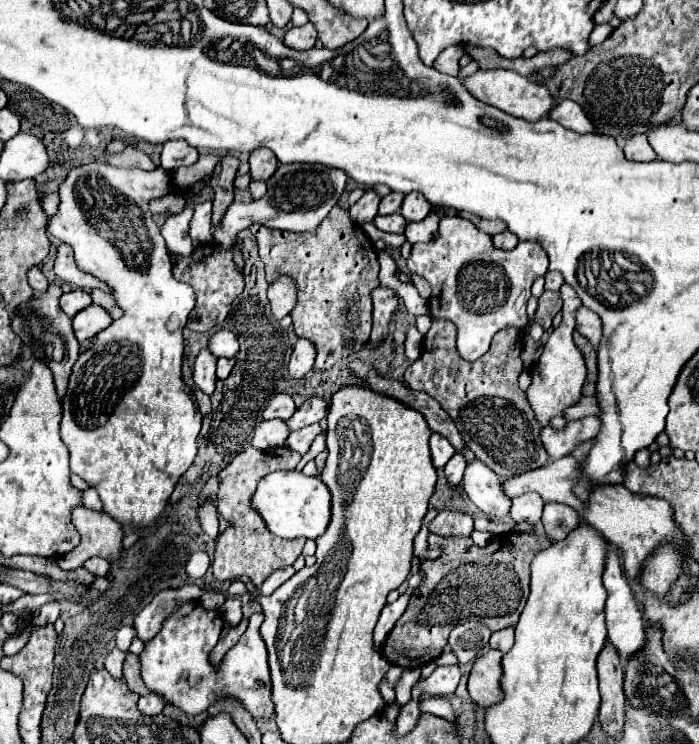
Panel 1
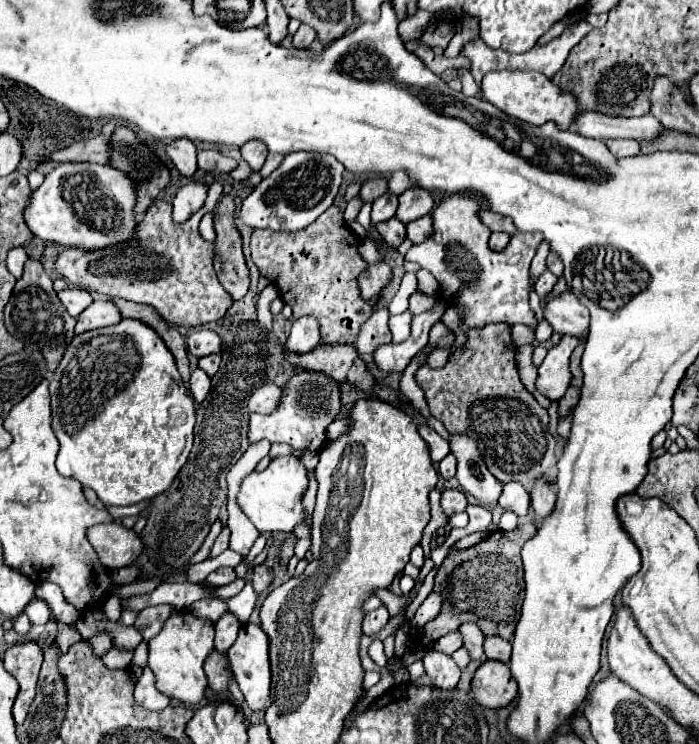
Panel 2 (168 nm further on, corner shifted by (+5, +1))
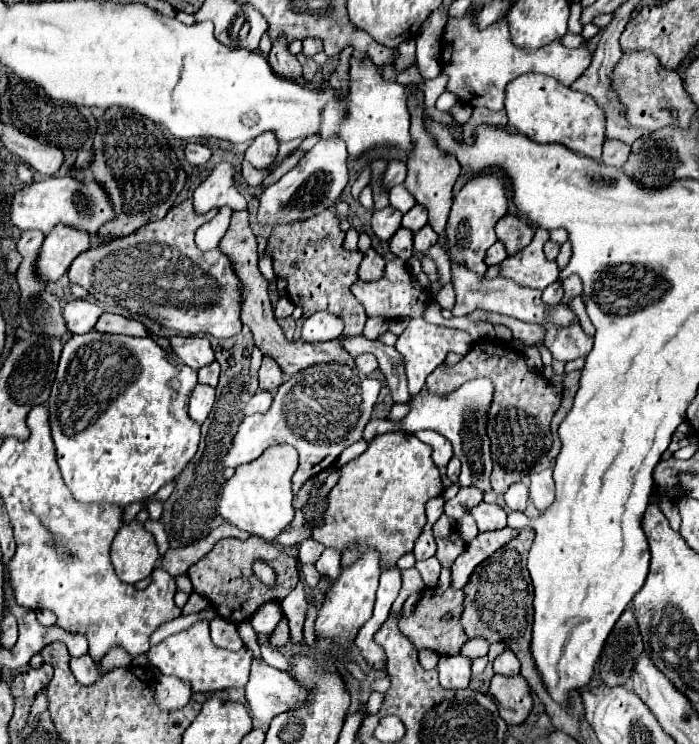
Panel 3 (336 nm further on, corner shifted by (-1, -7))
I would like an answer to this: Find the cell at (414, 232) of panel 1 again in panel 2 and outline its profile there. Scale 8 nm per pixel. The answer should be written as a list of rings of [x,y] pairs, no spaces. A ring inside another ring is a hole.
[[[426,215],[426,217],[422,217],[422,219],[416,219],[416,221],[408,223],[408,225],[406,225],[406,231],[408,231],[408,239],[410,239],[412,243],[422,243],[422,241],[426,241],[426,239],[430,237],[430,233],[432,233],[432,217]]]

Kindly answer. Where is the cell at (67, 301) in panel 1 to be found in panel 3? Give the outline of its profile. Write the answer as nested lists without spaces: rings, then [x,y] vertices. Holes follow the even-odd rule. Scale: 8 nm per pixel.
[[[76,299],[76,301],[70,301],[64,311],[62,311],[62,317],[66,321],[66,327],[70,329],[70,333],[88,333],[94,329],[96,321],[100,319],[102,315],[102,307],[96,305],[94,301],[86,301],[86,299]]]

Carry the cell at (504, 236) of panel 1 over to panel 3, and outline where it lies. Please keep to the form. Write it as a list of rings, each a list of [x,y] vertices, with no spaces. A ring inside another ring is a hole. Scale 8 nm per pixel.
[[[496,241],[496,243],[486,251],[484,263],[486,263],[486,265],[498,265],[498,263],[502,263],[506,257],[508,257],[508,253],[506,253],[504,245],[502,245],[500,241]]]

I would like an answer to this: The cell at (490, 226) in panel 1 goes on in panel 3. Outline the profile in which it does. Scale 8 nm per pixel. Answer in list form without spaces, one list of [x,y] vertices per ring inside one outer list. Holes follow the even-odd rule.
[[[506,215],[498,221],[496,235],[498,235],[498,241],[504,243],[508,255],[514,255],[514,253],[522,251],[524,247],[528,247],[534,237],[532,227],[514,215]]]

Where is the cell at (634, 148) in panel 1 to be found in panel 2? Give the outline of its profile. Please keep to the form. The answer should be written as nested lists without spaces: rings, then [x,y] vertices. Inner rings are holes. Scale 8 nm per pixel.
[[[608,139],[606,145],[616,157],[632,157],[632,155],[640,155],[642,153],[640,143],[632,141],[632,139]]]

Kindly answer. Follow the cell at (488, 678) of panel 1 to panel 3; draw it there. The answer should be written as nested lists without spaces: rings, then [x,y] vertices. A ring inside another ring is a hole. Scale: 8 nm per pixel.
[[[494,675],[488,695],[494,699],[494,703],[498,705],[500,717],[508,725],[524,723],[532,711],[530,685],[524,681],[522,675],[514,675],[514,677]]]

